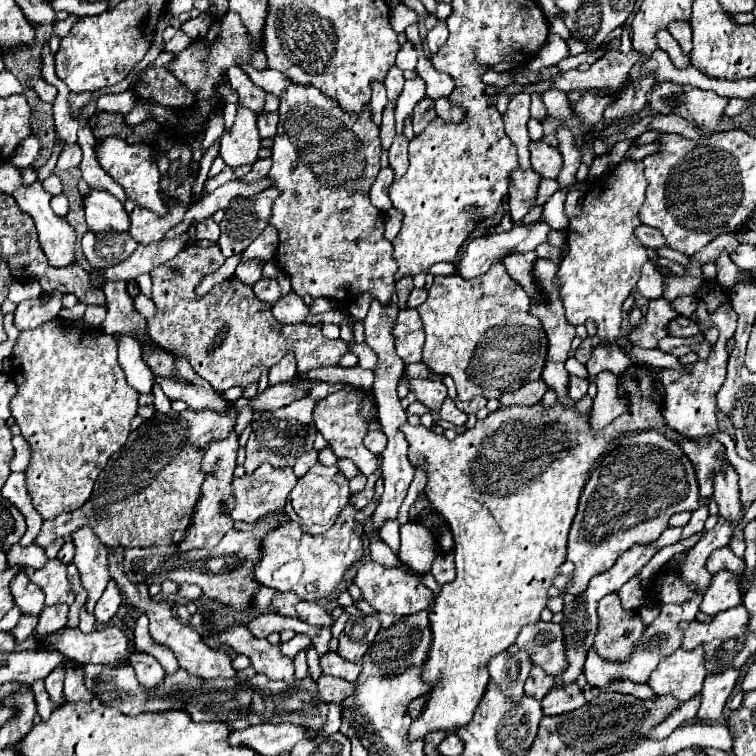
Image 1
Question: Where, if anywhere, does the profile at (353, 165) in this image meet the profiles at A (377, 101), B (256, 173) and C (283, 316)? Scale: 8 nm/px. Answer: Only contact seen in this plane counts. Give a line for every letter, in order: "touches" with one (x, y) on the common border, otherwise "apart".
A: touches (371, 118)
B: touches (270, 167)
C: touches (326, 298)

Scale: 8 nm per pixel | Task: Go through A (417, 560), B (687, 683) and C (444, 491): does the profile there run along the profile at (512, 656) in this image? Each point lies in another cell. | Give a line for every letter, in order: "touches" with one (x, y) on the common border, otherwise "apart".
A: apart
B: apart
C: touches (492, 657)

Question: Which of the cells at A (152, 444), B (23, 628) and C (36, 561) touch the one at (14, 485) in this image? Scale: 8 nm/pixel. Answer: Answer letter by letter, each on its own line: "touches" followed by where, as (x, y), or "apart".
A: touches (38, 531)
B: apart
C: touches (24, 545)

